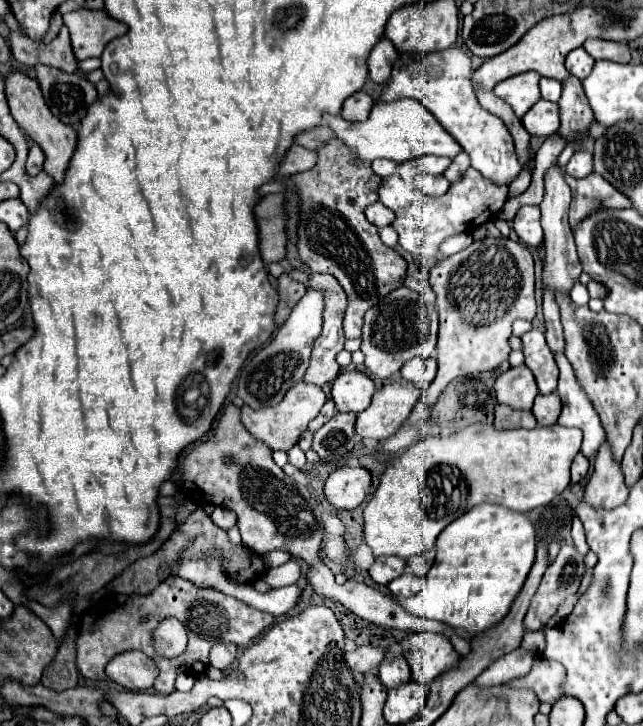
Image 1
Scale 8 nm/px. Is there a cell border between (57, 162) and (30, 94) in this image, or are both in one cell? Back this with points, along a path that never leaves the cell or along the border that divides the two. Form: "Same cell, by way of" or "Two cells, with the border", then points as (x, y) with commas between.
Same cell, by way of (55, 137), (43, 127)

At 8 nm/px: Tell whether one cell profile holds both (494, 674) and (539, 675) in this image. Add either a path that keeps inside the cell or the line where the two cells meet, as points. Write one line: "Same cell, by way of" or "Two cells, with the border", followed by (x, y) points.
Two cells, with the border (507, 684), (509, 681), (511, 681), (511, 679), (524, 677), (531, 670), (536, 654)

